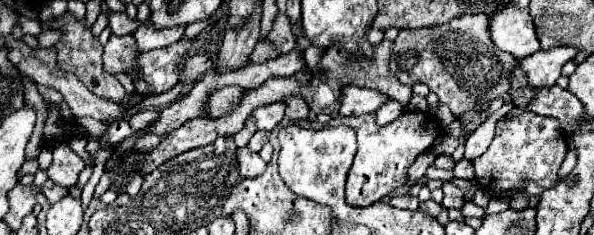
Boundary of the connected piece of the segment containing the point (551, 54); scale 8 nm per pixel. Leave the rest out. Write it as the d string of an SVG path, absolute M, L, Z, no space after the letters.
M555 46L551 50L537 50L535 54L521 60L527 80L533 88L553 86L561 76L563 64L573 60L577 50L573 46Z

